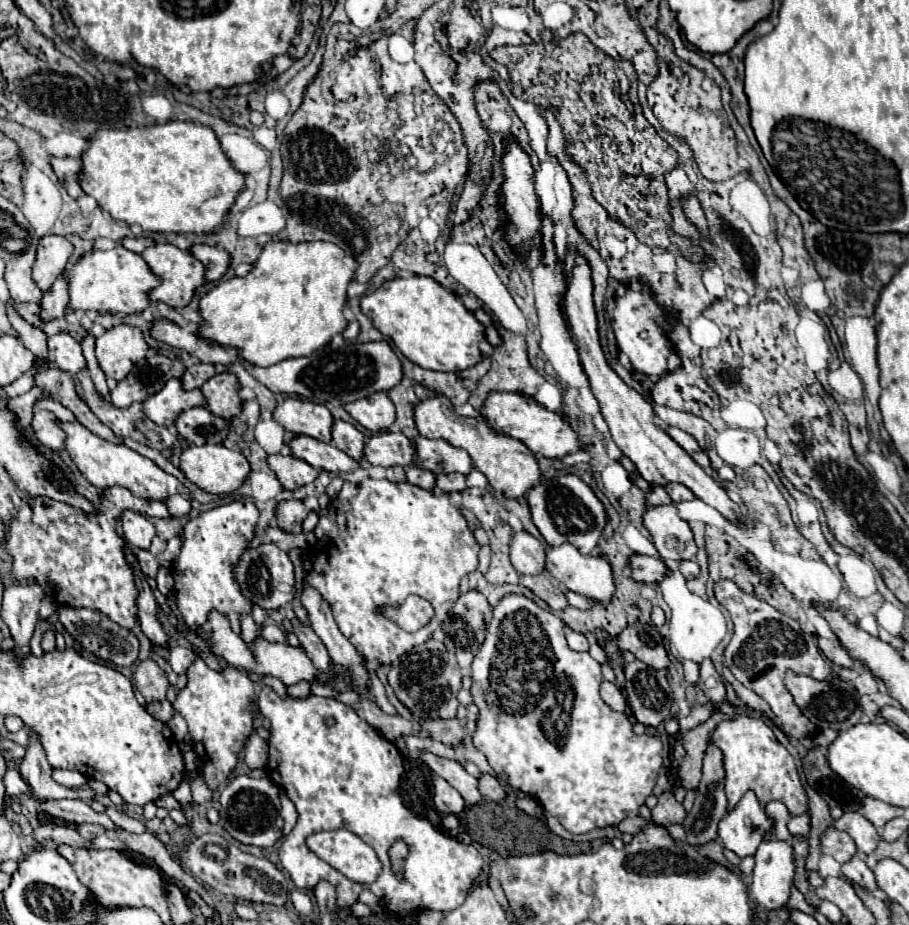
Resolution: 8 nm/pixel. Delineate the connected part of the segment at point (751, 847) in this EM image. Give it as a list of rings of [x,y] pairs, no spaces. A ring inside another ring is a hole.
[[[750,790],[742,796],[734,810],[728,810],[718,826],[718,836],[724,848],[734,850],[738,856],[752,856],[764,836],[774,828],[756,794]]]

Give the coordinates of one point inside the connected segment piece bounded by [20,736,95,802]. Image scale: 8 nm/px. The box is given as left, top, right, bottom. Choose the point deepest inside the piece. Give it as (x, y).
(37, 772)

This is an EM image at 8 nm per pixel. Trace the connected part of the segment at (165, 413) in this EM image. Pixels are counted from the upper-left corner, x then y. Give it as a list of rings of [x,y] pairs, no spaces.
[[[172,378],[170,382],[166,382],[166,386],[150,396],[144,402],[144,414],[156,422],[156,424],[164,424],[164,426],[172,426],[178,418],[178,414],[182,414],[184,410],[190,410],[194,406],[204,406],[206,398],[200,390],[184,390],[182,380],[180,378]]]

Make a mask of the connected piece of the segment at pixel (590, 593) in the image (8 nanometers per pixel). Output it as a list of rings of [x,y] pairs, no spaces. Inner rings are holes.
[[[562,544],[562,546],[554,546],[546,550],[546,570],[560,582],[564,584],[568,590],[582,594],[586,598],[592,598],[596,602],[610,602],[614,598],[614,590],[616,590],[616,576],[612,572],[612,566],[606,558],[596,556],[596,554],[580,554],[576,546],[570,544]]]

